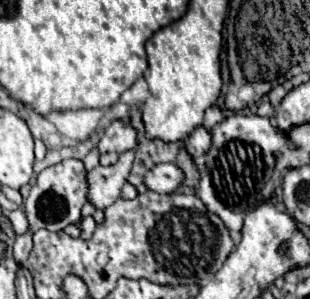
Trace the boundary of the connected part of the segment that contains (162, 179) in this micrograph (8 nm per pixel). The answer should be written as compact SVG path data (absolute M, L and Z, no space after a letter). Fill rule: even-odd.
M156 164L146 172L144 184L158 194L170 194L182 184L182 172L174 164Z

